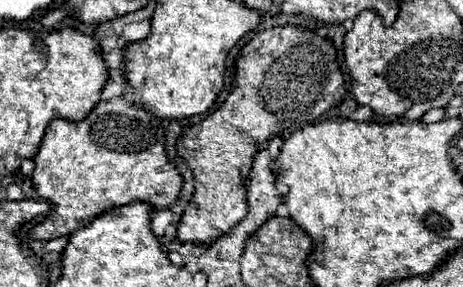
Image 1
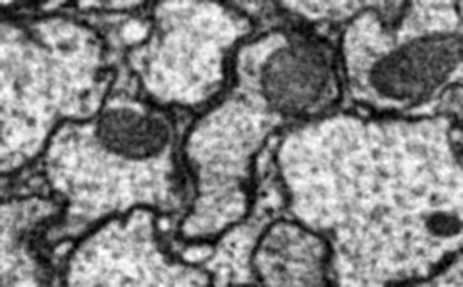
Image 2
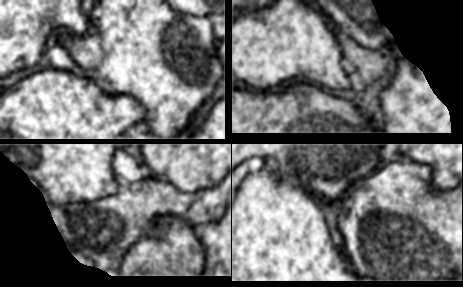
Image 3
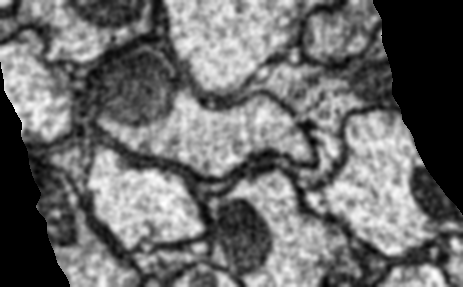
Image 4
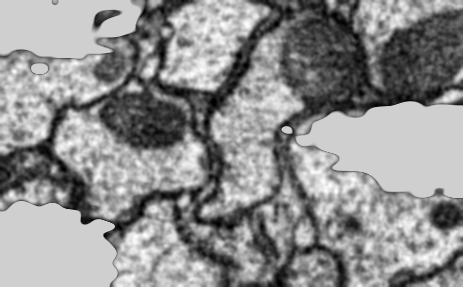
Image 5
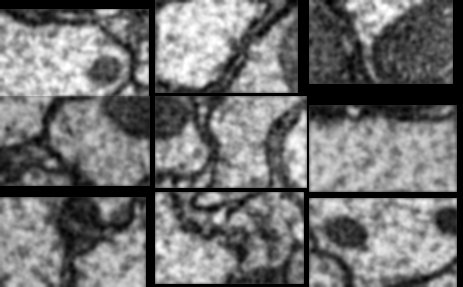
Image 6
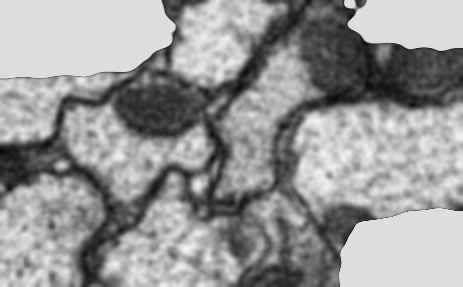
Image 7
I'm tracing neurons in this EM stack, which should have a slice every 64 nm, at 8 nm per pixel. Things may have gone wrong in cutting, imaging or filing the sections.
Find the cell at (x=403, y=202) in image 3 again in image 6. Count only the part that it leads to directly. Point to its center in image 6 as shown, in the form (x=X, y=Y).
(x=415, y=24)

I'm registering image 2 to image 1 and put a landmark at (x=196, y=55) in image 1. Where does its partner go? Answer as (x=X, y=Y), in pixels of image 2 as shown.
(x=194, y=56)

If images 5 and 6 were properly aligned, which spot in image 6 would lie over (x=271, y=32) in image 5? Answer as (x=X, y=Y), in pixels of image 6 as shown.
(x=264, y=32)

